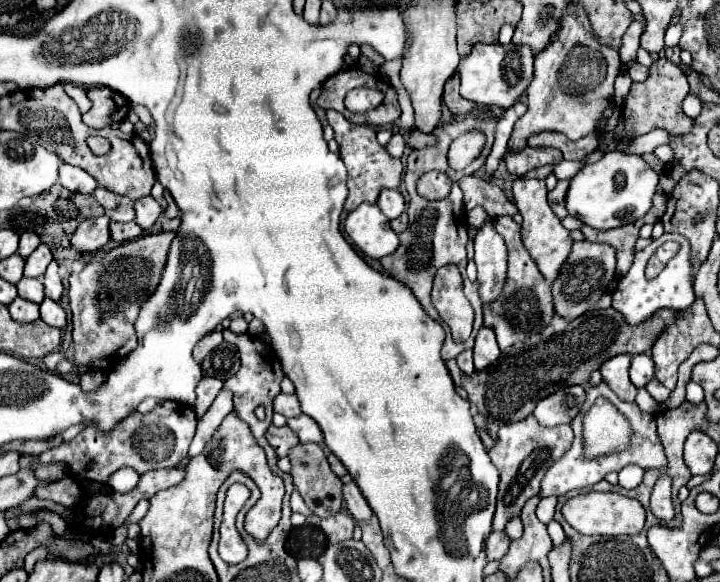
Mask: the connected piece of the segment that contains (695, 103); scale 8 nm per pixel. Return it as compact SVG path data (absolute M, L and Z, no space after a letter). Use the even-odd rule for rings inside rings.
M687 95L686 99L684 99L682 103L682 110L687 116L694 119L698 115L700 115L701 102L698 101L696 97L692 97L692 95Z

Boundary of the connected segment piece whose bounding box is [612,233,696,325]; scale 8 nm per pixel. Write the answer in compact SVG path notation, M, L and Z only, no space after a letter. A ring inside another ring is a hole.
M664 233L660 239L652 241L646 249L636 251L634 257L634 265L630 267L630 271L620 279L616 291L614 291L614 301L612 307L618 309L624 319L632 325L642 323L644 319L652 317L658 309L688 309L694 303L694 281L692 281L692 263L690 263L690 243L686 237L678 235L678 233ZM664 241L680 241L680 251L676 253L676 257L670 259L670 263L664 267L664 271L656 277L656 279L646 279L644 277L644 269L646 263L650 259L650 255L664 243Z

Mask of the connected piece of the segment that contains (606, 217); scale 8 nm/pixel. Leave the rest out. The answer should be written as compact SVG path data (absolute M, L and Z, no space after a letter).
M608 151L602 159L582 167L574 175L574 183L570 181L566 195L566 209L570 215L578 215L594 229L614 229L632 223L650 211L656 185L658 173L640 155Z

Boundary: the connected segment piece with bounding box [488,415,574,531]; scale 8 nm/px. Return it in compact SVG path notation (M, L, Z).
M530 415L518 423L512 425L502 425L498 431L498 441L496 445L488 451L492 463L496 465L496 469L500 471L500 491L498 491L498 505L496 505L496 513L494 513L494 523L492 529L494 531L504 531L506 523L512 517L518 517L524 503L540 493L540 481L544 477L544 473L548 471L548 467L558 461L564 451L568 451L568 447L572 445L574 433L570 425L564 427L540 427L536 423L536 419Z

